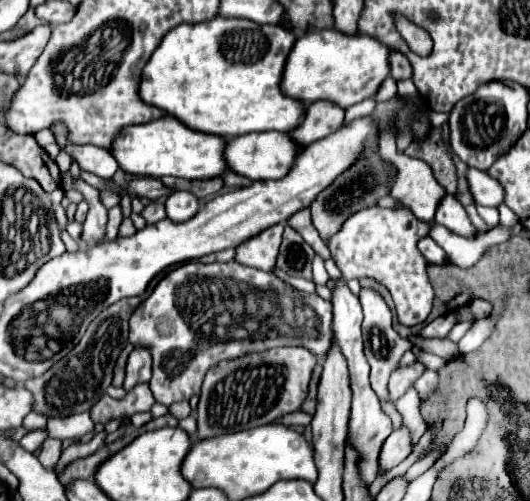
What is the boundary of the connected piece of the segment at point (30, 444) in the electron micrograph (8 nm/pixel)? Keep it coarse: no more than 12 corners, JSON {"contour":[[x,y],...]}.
{"contour":[[46,430],[28,432],[20,446],[36,452],[48,438]]}

